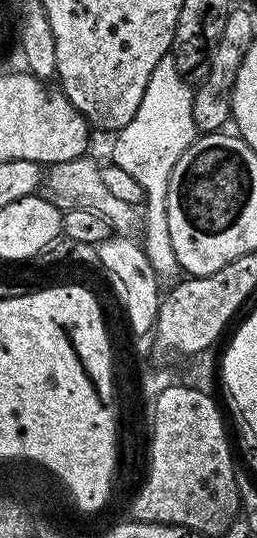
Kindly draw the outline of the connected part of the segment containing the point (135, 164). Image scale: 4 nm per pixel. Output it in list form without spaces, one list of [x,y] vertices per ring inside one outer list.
[[[168,56],[159,61],[157,68],[153,68],[153,76],[149,76],[149,84],[145,84],[145,96],[141,96],[141,104],[137,107],[137,116],[133,116],[133,120],[129,120],[129,124],[118,131],[117,144],[111,158],[113,166],[124,170],[143,189],[143,202],[147,205],[147,211],[141,214],[141,245],[155,273],[160,276],[179,270],[177,256],[173,252],[173,240],[169,240],[169,176],[177,160],[181,160],[185,148],[192,146],[196,137],[192,87],[181,76],[181,72],[177,72],[174,58]]]

